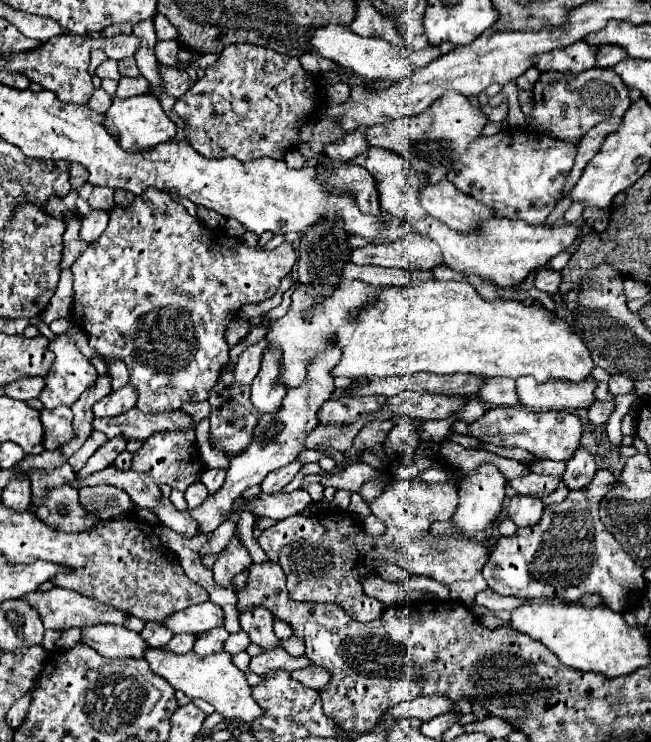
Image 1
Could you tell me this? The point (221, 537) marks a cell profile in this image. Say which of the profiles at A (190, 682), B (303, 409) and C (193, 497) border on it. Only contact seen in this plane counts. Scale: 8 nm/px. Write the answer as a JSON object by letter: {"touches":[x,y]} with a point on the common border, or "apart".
{"A":"apart","B":{"touches":[219,526]},"C":"apart"}

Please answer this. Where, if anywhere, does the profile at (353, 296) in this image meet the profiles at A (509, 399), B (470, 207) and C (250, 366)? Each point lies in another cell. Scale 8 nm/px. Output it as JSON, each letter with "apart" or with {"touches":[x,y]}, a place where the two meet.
{"A":{"touches":[499,376]},"B":"apart","C":{"touches":[265,346]}}

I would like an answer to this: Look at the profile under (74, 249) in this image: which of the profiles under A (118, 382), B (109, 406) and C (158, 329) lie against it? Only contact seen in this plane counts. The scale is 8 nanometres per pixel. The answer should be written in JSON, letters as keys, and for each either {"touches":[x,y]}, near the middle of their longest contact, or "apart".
{"A":"apart","B":"apart","C":{"touches":[79,257]}}

